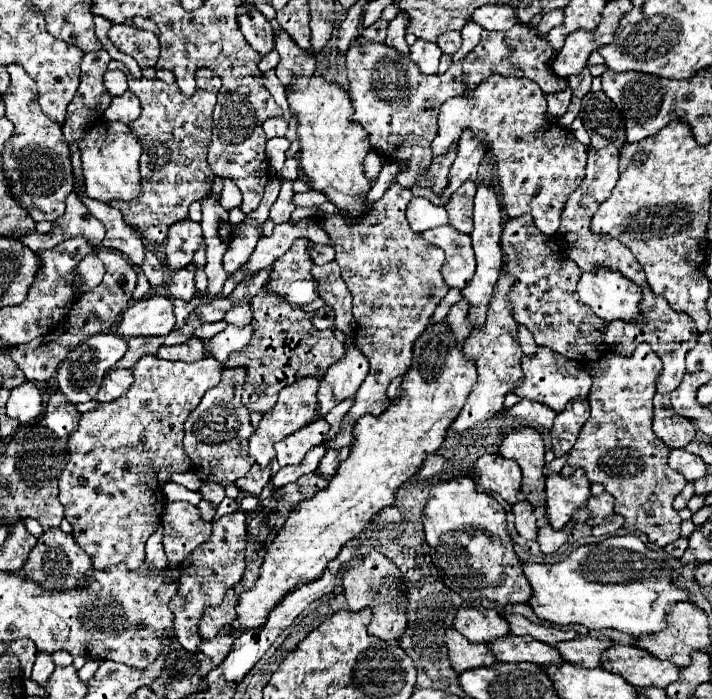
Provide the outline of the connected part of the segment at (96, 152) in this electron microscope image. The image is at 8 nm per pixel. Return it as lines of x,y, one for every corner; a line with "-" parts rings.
102,122
90,128
90,132
78,144
82,152
82,170
86,182
86,196
100,202
130,202
142,194
140,182
140,156
142,146
130,128
122,122

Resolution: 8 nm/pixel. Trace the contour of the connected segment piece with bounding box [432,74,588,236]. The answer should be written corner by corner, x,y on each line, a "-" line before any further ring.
494,74
482,80
470,96
450,98
440,106
432,154
440,156
448,152
462,136
462,130
470,130
472,136
486,146
486,154
494,158
498,168
498,194
506,214
510,218
530,214
534,226
542,234
552,236
558,230
566,196
570,196
584,178
588,148
572,134
568,144
568,132
550,126
544,114
546,96
536,82

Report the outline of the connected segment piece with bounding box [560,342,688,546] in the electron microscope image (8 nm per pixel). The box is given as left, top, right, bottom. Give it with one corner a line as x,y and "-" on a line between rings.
644,342
632,356
606,352
598,360
586,362
584,368
592,376
588,394
590,418
582,426
574,448
568,452
566,466
560,474
568,478
576,468
584,468
590,482
604,484
606,492
616,498
614,512
626,518
626,530
646,532
650,542
666,546
680,536
682,520
672,508
672,500
688,482
668,466
670,448
652,432
652,398
662,362
650,344

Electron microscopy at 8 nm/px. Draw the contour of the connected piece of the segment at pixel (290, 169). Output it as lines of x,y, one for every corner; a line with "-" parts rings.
286,158
286,164
284,164
280,176
286,178
286,180
296,180
298,178
298,160
296,158

